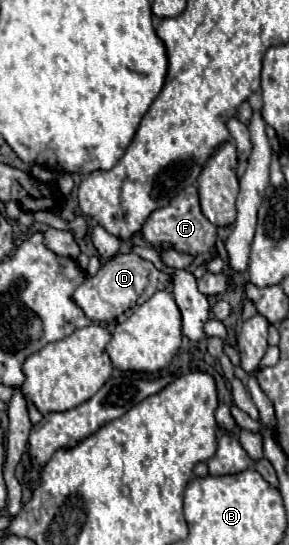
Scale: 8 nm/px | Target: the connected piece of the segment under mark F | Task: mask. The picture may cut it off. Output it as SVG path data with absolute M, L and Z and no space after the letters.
M187 186L181 194L177 194L177 198L173 198L173 202L169 202L165 208L155 210L141 226L139 234L143 236L145 242L149 242L155 248L161 246L171 246L181 254L203 254L209 252L215 246L217 240L217 226L213 226L201 212L199 208L199 196L197 196L197 188L195 186Z

